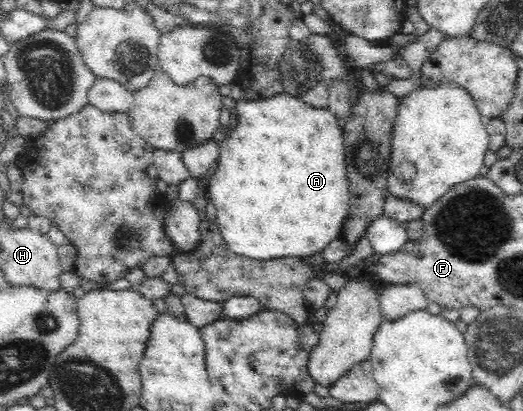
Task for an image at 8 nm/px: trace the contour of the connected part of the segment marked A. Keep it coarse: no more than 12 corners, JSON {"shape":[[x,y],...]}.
{"shape":[[236,100],[203,185],[229,251],[316,260],[351,197],[340,119]]}

